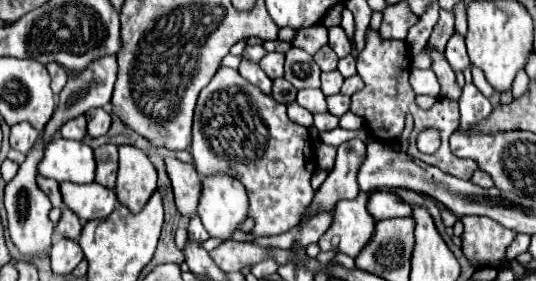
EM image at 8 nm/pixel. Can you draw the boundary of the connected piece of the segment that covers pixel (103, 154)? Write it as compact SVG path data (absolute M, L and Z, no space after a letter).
M108 143L98 149L94 149L94 159L96 159L96 181L114 187L116 185L116 173L118 173L118 147Z

